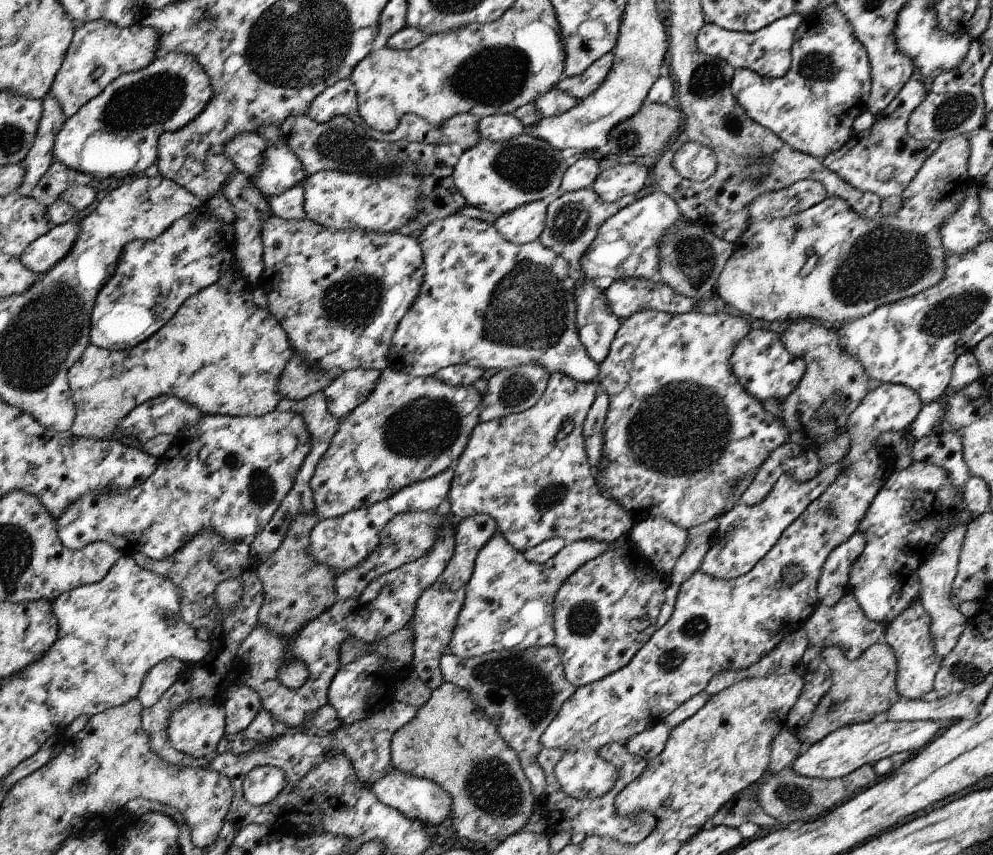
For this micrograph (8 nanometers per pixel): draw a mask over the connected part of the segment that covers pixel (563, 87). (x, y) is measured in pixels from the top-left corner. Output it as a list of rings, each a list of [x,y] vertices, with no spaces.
[[[613,51],[606,53],[581,75],[562,77],[557,88],[568,96],[576,97],[579,101],[588,98],[608,78],[608,74],[613,68],[614,59]]]

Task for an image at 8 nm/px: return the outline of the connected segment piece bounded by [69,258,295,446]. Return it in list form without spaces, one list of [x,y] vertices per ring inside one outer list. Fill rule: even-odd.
[[[234,258],[229,270],[217,283],[186,300],[168,323],[136,347],[109,351],[93,345],[84,352],[69,374],[78,407],[73,431],[79,437],[104,440],[116,438],[116,441],[121,440],[120,443],[133,446],[136,438],[119,436],[125,416],[147,398],[169,393],[181,395],[182,400],[208,415],[259,417],[276,410],[283,399],[279,393],[279,380],[295,355],[295,348],[277,317],[253,301],[255,285],[250,284],[238,270]]]

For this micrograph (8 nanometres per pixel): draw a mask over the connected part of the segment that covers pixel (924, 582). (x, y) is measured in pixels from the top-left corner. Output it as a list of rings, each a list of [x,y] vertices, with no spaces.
[[[966,524],[952,527],[941,540],[938,548],[935,548],[935,551],[922,563],[917,572],[918,576],[921,577],[921,603],[931,618],[929,631],[931,632],[934,654],[941,659],[955,648],[966,624],[966,617],[958,611],[958,607],[954,606],[951,601],[952,583],[957,573],[959,554],[966,531]]]

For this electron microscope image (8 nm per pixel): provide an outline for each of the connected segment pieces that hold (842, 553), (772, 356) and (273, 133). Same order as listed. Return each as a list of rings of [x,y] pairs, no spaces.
[[[857,530],[826,559],[822,567],[820,583],[817,584],[820,604],[835,605],[849,591],[849,574],[852,563],[866,546],[864,535]]]
[[[750,329],[749,334],[738,343],[732,356],[733,373],[741,385],[759,401],[774,396],[784,400],[798,385],[806,363],[795,357],[785,346],[781,335],[772,330]]]
[[[261,125],[257,132],[267,141],[265,167],[251,181],[268,199],[280,195],[289,188],[304,183],[306,172],[297,154],[284,142],[284,137],[276,125]]]

